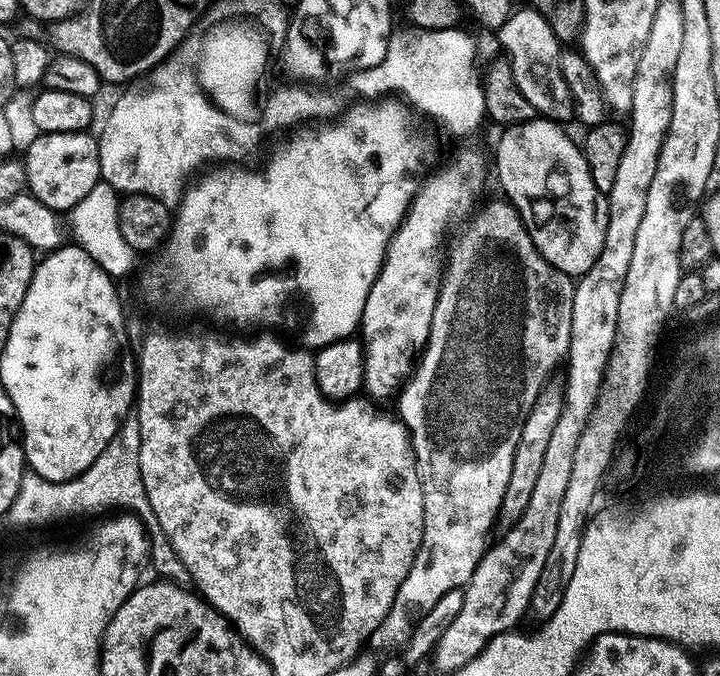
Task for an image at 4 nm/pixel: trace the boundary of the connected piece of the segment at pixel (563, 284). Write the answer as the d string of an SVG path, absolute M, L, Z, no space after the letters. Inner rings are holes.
M499 199L490 201L484 209L481 207L463 225L463 228L465 227L464 233L453 242L452 249L451 244L447 249L444 278L440 282L440 293L438 294L438 302L434 306L434 318L430 326L428 340L419 353L410 375L403 381L398 392L398 397L400 396L398 419L408 429L408 436L412 439L412 453L416 456L416 473L420 475L422 482L424 529L422 530L422 542L418 546L418 554L414 558L414 566L410 566L410 574L406 574L402 586L398 586L398 594L394 594L394 602L390 606L382 625L385 633L387 631L392 632L392 640L397 646L408 643L417 619L423 616L424 611L430 606L434 606L434 602L438 602L438 598L442 598L442 594L446 594L446 590L463 588L464 585L471 582L474 570L480 564L480 559L490 544L488 531L493 531L496 516L499 514L499 507L502 506L502 496L506 491L510 472L513 469L515 447L518 446L523 423L526 422L535 400L545 391L544 383L547 382L548 375L555 370L556 363L559 360L561 363L568 355L570 318L574 310L573 277L566 275L565 272L558 271L553 264L546 262L546 258L542 258L538 246L534 246L534 242L522 222L518 210L513 204L509 204L507 199Z

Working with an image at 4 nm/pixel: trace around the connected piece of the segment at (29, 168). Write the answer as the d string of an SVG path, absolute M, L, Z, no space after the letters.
M91 131L62 134L42 132L33 137L28 149L22 153L24 173L28 179L27 191L55 212L68 214L101 181L97 137Z

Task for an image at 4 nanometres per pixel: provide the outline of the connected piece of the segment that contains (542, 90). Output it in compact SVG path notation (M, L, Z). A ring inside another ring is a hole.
M531 6L517 7L507 22L498 29L500 44L504 47L503 55L512 67L514 82L518 82L518 90L526 94L526 102L534 106L534 110L541 117L557 122L572 120L572 99L570 90L562 78L562 70L558 66L558 58L562 45L557 40L554 30L546 26L546 18L538 14Z

